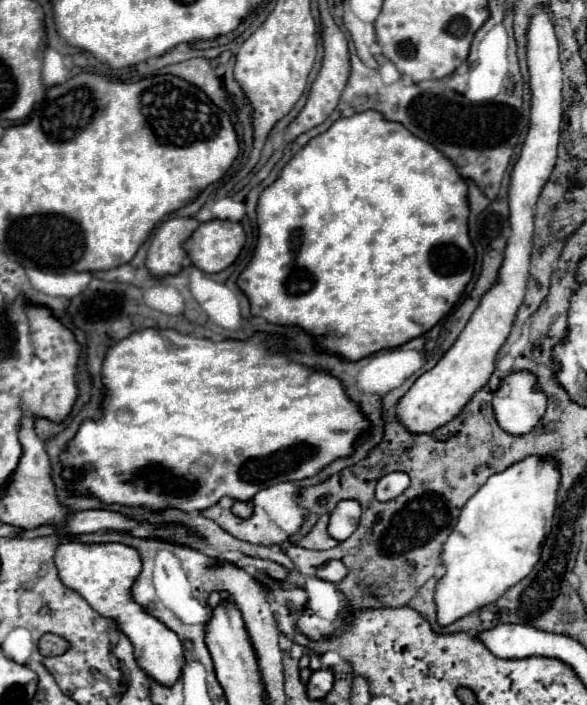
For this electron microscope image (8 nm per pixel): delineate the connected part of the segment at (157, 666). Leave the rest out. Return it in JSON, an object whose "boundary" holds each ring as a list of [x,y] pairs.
{"boundary":[[[62,541],[56,551],[56,567],[66,587],[78,591],[100,615],[112,617],[118,623],[118,627],[134,645],[136,663],[144,669],[150,679],[166,687],[172,687],[180,679],[184,667],[182,641],[174,631],[170,631],[158,619],[140,609],[140,605],[134,603],[130,597],[130,587],[142,569],[142,561],[136,549],[120,543],[82,545]]]}

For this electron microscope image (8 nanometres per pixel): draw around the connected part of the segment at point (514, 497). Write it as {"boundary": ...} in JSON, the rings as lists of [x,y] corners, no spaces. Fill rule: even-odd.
{"boundary":[[[526,457],[520,463],[510,465],[502,473],[492,475],[462,507],[460,517],[448,539],[444,541],[440,563],[446,569],[436,581],[434,603],[436,603],[436,623],[440,627],[452,625],[454,621],[486,607],[504,595],[510,587],[522,581],[540,559],[540,549],[544,537],[550,533],[552,515],[556,509],[556,491],[560,485],[560,471],[552,459]]]}

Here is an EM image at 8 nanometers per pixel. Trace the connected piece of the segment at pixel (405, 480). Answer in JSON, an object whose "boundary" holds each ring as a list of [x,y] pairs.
{"boundary":[[[400,471],[388,473],[376,485],[376,499],[378,501],[396,499],[398,495],[402,495],[406,491],[408,485],[410,485],[410,477],[406,473],[400,473]]]}

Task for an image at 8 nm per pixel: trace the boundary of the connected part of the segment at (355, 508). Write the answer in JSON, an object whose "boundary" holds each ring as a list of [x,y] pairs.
{"boundary":[[[340,501],[330,513],[328,535],[336,541],[348,539],[360,521],[360,503],[356,501]]]}

